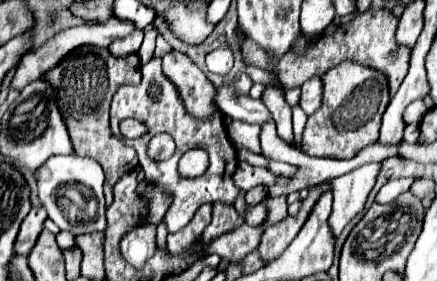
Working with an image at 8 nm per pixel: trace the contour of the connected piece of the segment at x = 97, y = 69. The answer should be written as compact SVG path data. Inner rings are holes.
M82 47L74 53L68 53L50 73L42 75L42 81L46 81L58 97L58 109L62 109L62 119L66 121L74 153L80 157L92 157L96 159L104 173L106 173L106 205L112 203L112 189L116 181L132 171L132 165L138 165L136 153L132 147L126 147L118 137L112 135L110 123L108 123L108 111L110 101L114 93L122 85L138 85L140 81L140 59L138 55L126 55L126 57L112 57L108 49L100 47Z

